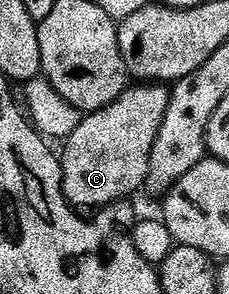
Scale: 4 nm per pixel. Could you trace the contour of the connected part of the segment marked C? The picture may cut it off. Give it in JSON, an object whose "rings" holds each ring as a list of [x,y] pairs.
{"rings":[[[141,82],[136,86],[126,87],[125,93],[118,100],[111,102],[98,112],[90,112],[82,119],[81,125],[64,141],[65,153],[60,153],[61,188],[65,191],[65,199],[77,210],[93,208],[100,210],[108,204],[124,201],[132,192],[141,192],[147,178],[147,166],[151,158],[151,150],[155,146],[155,138],[159,134],[159,126],[165,117],[169,105],[170,89],[157,82]]]}

